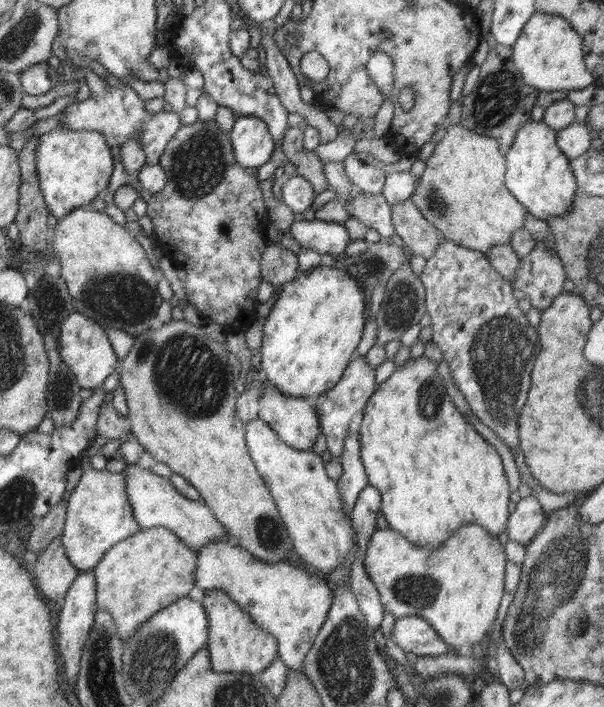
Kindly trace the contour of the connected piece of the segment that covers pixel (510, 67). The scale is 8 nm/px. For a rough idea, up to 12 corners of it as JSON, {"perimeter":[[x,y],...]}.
{"perimeter":[[489,50],[459,123],[510,150],[539,90]]}

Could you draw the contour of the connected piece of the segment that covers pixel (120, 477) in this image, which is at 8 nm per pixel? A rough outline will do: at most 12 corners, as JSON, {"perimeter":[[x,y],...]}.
{"perimeter":[[88,451],[68,499],[64,554],[92,571],[141,529],[124,473],[95,470]]}

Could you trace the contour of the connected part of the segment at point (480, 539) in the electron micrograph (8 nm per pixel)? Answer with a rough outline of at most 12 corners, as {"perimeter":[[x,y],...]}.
{"perimeter":[[466,523],[424,550],[377,528],[383,609],[455,652],[496,620],[505,548]]}

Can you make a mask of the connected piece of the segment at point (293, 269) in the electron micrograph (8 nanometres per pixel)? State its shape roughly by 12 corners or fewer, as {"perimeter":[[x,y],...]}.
{"perimeter":[[273,244],[262,253],[262,280],[273,286],[291,281],[297,255]]}

